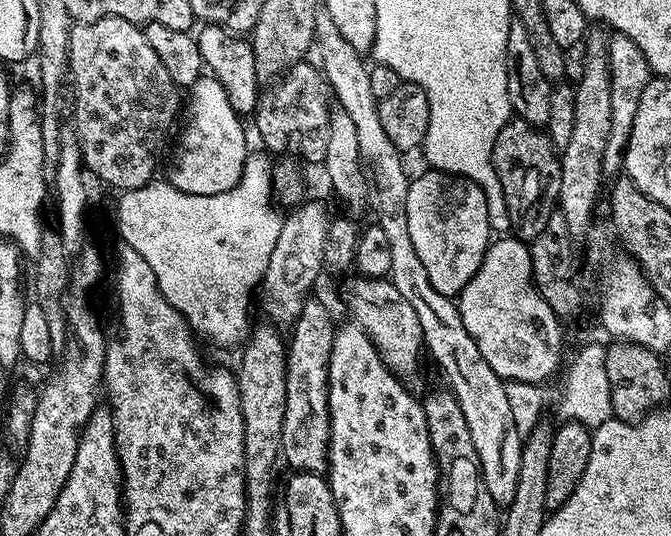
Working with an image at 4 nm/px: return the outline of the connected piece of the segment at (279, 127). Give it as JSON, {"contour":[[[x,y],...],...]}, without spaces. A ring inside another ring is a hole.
{"contour":[[[303,60],[286,70],[277,81],[270,98],[254,112],[256,130],[263,144],[272,152],[292,149],[301,152],[304,159],[316,164],[323,161],[323,152],[328,141],[330,107],[328,108],[322,88],[321,71],[309,61]]]}

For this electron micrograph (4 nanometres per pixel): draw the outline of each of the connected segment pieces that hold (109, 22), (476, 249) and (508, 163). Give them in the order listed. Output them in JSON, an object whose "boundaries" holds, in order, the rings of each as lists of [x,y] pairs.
{"boundaries":[[[[107,16],[89,24],[73,23],[68,38],[67,71],[70,80],[72,76],[72,96],[76,99],[74,127],[76,137],[80,139],[83,167],[92,176],[96,175],[119,190],[140,188],[149,183],[157,175],[156,159],[168,140],[168,131],[172,123],[177,123],[182,108],[182,92],[170,74],[166,74],[162,58],[158,58],[150,42],[146,42],[143,27],[117,16]]],[[[424,170],[408,186],[406,226],[409,227],[414,250],[423,266],[426,266],[433,290],[447,297],[459,297],[475,276],[490,243],[486,194],[470,180],[435,170]]],[[[519,118],[509,120],[506,126],[502,126],[492,147],[492,167],[504,191],[509,221],[514,228],[516,224],[520,240],[531,242],[544,230],[542,217],[545,212],[540,203],[545,200],[555,205],[560,194],[560,158],[551,145],[547,131]]]]}

